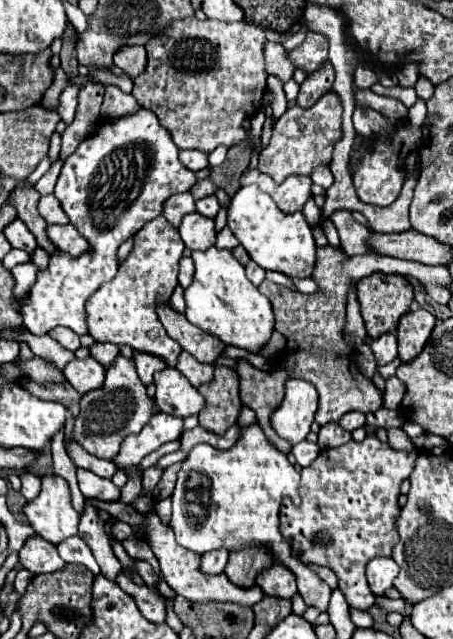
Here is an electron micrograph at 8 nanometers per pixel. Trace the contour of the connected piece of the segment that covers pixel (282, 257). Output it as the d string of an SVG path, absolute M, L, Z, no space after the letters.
M243 186L231 198L227 208L227 226L233 230L235 238L249 252L251 260L261 268L277 270L287 276L311 276L315 266L315 240L311 226L301 212L285 214L277 208L273 198L259 190L259 186Z

